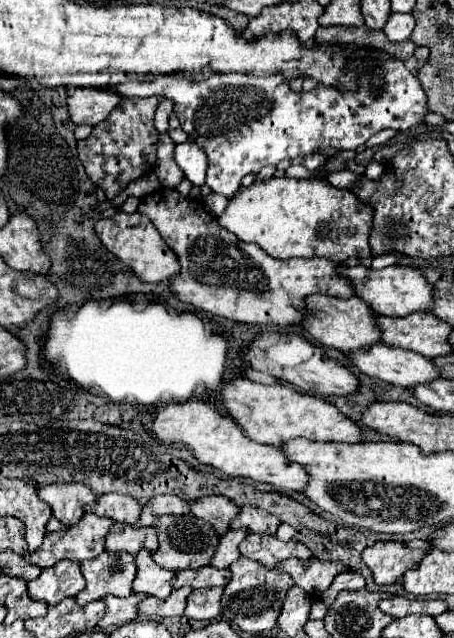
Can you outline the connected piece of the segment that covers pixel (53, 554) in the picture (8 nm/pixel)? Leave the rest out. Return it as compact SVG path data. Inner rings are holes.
M85 514L77 526L71 526L65 532L47 534L39 552L31 554L31 562L41 568L49 568L65 558L75 562L95 558L105 548L105 536L111 524L113 520L107 520L105 516Z

